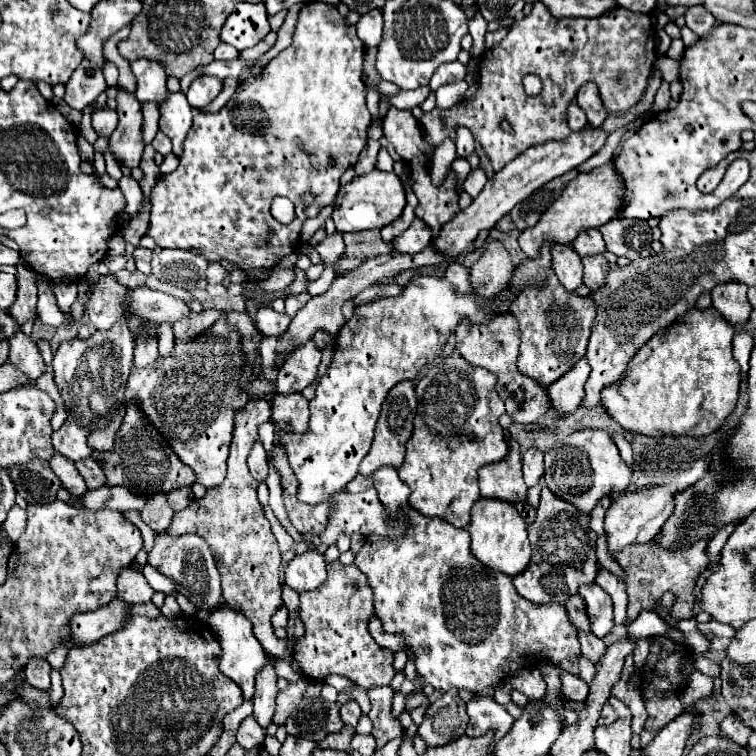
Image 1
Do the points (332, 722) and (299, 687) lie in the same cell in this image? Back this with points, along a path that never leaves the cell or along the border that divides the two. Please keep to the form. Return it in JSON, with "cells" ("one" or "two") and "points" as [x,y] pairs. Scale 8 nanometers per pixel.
{"cells":"two","points":[[285,725],[285,722],[288,720],[288,717],[292,715],[292,713],[296,711],[298,707],[300,707],[301,700],[304,700],[306,697]]}

